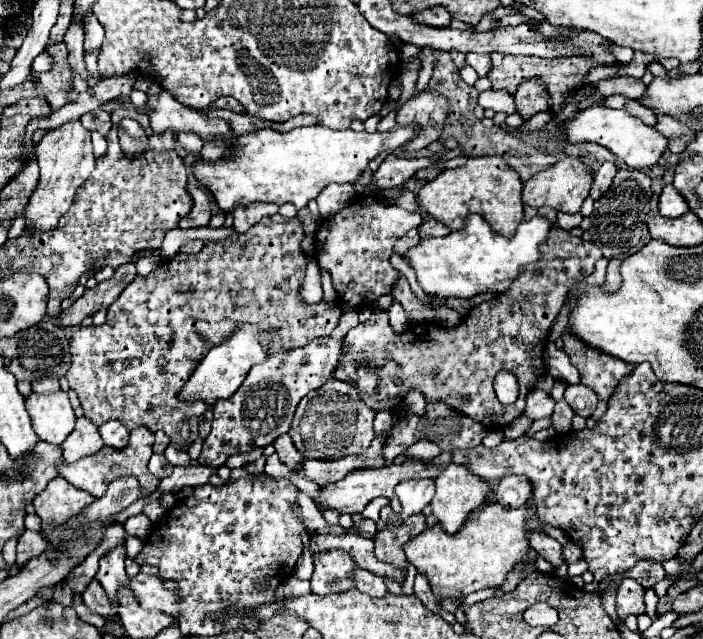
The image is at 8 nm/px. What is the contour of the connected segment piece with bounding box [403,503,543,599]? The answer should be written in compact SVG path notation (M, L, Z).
M499 503L483 505L477 515L455 535L443 533L441 525L427 527L421 535L413 537L407 547L403 547L407 561L417 569L419 575L425 575L435 597L455 597L463 599L465 595L485 589L497 587L507 579L507 573L515 565L529 563L529 541L525 525L531 525L543 531L537 515L527 521L527 507L505 509Z

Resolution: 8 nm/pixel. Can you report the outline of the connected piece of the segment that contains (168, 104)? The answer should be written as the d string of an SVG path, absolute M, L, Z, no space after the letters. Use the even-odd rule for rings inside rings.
M165 89L159 95L151 95L147 99L145 113L155 133L163 133L167 129L175 133L193 131L205 141L215 141L219 137L223 139L231 137L231 129L223 119L209 119L203 111L195 111L195 109L181 105Z

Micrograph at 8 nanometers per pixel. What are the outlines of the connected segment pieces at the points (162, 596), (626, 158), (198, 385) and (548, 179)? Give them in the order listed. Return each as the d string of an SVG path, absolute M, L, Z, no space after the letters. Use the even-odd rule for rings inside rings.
M137 573L129 581L129 589L139 599L139 605L143 609L159 609L159 611L165 611L165 613L175 615L175 617L181 609L181 603L177 601L177 593L167 591L159 577Z
M593 105L585 111L577 111L573 119L565 121L561 125L561 131L557 137L567 139L569 143L597 143L607 147L611 153L615 153L627 167L631 169L643 169L643 167L651 167L659 161L659 157L663 155L663 151L667 149L667 139L655 131L653 127L645 125L643 121L631 117L625 111L617 111L617 109L607 109L601 105Z
M247 323L239 331L235 331L231 339L227 339L225 343L213 347L205 355L205 359L197 365L197 369L193 371L193 375L185 383L185 389L181 389L177 397L185 403L203 401L207 405L215 405L219 399L229 399L229 395L233 395L239 389L239 385L243 383L249 369L257 363L263 363L265 357L267 357L267 351L265 351L263 345L259 345L257 327Z
M563 157L557 165L541 171L539 175L531 177L523 187L523 203L529 207L553 207L563 213L579 213L583 201L589 195L593 183L593 175L587 171L581 159L577 157Z

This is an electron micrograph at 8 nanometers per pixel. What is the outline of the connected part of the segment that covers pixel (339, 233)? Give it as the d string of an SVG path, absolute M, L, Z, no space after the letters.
M361 197L347 205L337 215L325 219L315 235L317 263L333 277L333 287L347 309L357 309L363 305L373 305L379 297L389 295L399 271L389 263L393 245L409 229L423 223L419 213L409 213L397 205L387 205L375 197Z

